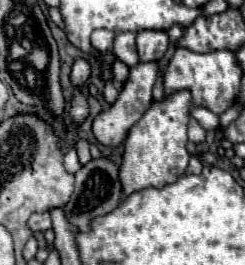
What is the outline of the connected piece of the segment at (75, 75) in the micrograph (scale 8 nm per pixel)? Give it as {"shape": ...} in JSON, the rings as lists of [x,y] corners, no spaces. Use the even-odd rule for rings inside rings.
{"shape":[[[76,60],[74,66],[72,66],[72,82],[76,86],[84,86],[88,82],[88,76],[90,76],[90,70],[92,70],[92,64],[88,60]]]}

